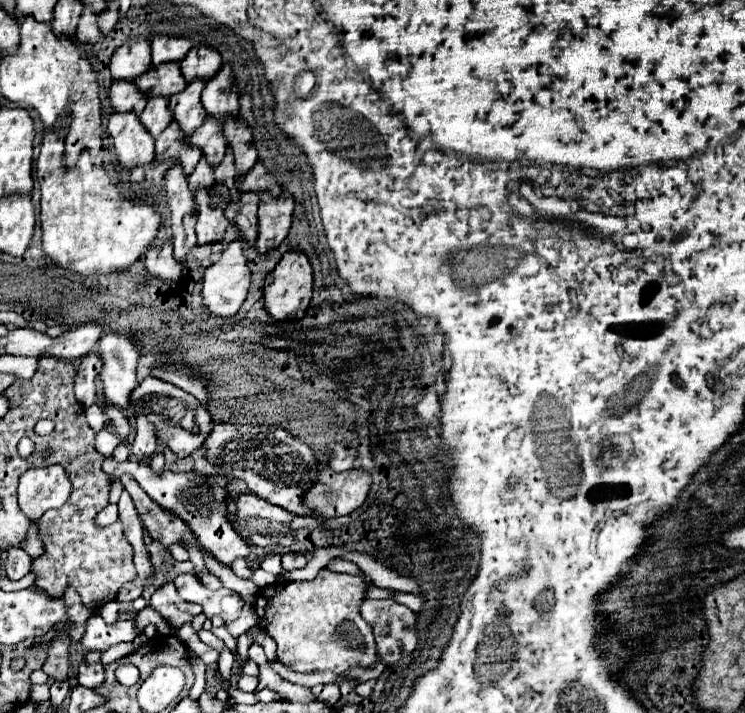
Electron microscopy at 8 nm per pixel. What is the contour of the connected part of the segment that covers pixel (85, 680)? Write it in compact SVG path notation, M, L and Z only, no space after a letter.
M82 661L78 665L78 683L84 685L84 687L90 687L90 689L102 685L104 683L104 667L102 667L102 663L100 661L98 663Z

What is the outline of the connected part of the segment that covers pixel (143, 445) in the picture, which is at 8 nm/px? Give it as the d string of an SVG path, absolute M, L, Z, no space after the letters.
M144 413L136 415L136 439L132 445L132 455L136 457L150 457L156 451L156 427L146 419Z

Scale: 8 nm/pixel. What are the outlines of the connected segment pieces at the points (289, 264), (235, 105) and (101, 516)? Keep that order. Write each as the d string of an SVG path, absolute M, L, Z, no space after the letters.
M288 251L280 259L280 263L274 267L272 273L266 277L264 287L264 301L270 315L274 315L278 321L284 321L286 317L302 317L308 309L308 303L312 299L312 285L314 285L314 273L308 257L302 251Z
M224 65L212 81L206 83L202 91L202 105L212 117L224 117L224 115L236 115L240 109L240 95L238 87L232 77L232 67Z
M116 505L104 507L104 509L98 513L98 517L96 517L96 523L98 523L100 527L108 527L108 525L112 525L114 521L118 521L118 507L116 507Z

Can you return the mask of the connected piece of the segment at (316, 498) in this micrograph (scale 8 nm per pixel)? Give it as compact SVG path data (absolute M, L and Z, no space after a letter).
M324 469L318 483L308 489L304 505L314 509L318 517L350 515L364 505L370 485L372 477L364 469L348 469L340 473Z

